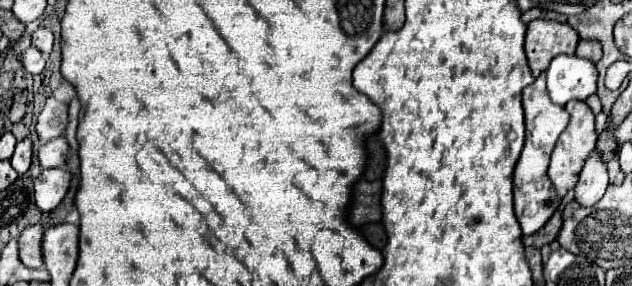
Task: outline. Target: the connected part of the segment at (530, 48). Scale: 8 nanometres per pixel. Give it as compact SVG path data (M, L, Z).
M546 18L532 20L526 32L526 56L532 76L538 78L540 72L548 70L554 56L574 54L578 40L578 32L568 24Z

